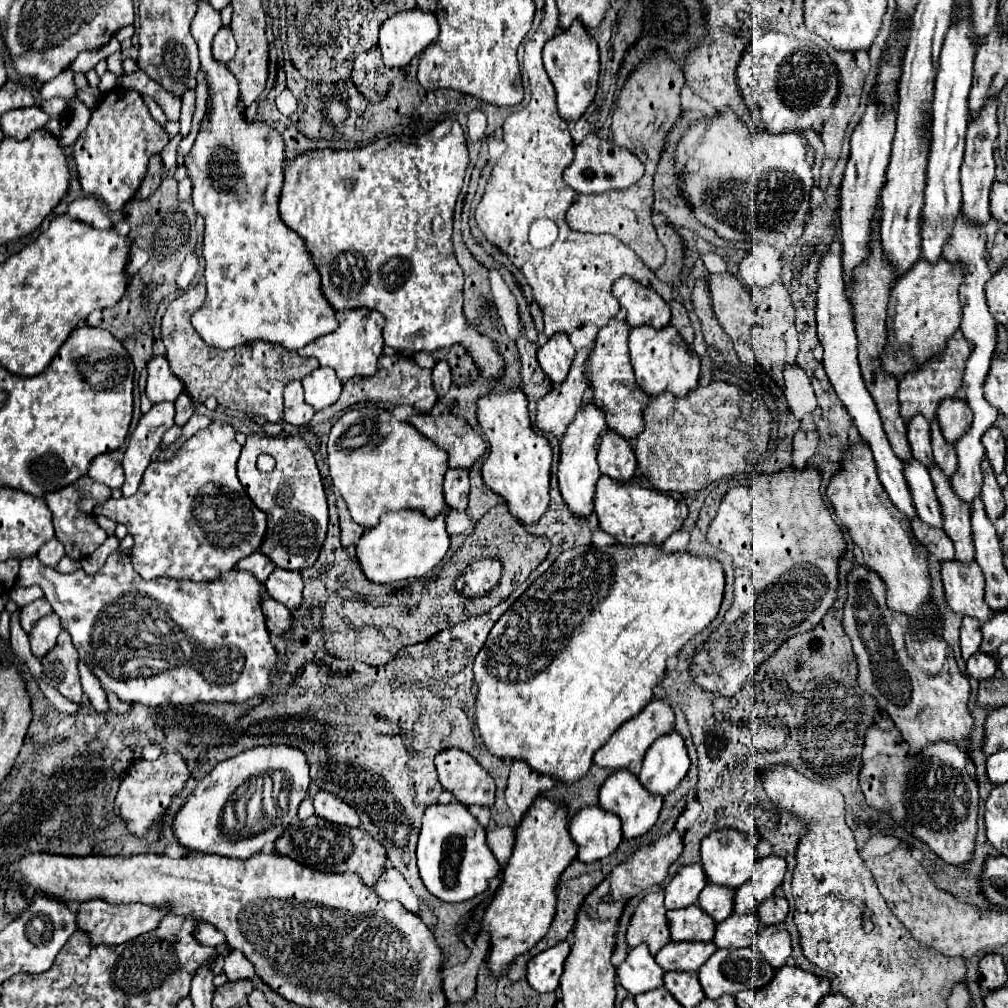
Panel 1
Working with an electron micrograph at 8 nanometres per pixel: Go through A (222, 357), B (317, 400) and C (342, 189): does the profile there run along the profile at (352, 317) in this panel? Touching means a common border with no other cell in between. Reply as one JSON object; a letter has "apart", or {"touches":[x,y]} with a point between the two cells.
{"A":{"touches":[308,356]},"B":{"touches":[334,371]},"C":{"touches":[375,310]}}

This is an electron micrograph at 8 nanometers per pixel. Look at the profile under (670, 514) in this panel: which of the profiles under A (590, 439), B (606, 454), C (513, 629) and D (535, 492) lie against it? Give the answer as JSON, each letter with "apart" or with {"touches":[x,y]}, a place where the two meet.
{"A":{"touches":[594,492]},"B":{"touches":[618,479]},"C":{"touches":[638,544]},"D":"apart"}

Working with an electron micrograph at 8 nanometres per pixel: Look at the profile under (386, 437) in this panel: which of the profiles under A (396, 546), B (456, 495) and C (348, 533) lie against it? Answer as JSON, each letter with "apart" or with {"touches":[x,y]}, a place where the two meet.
{"A":{"touches":[403,509]},"B":{"touches":[443,487]},"C":{"touches":[349,512]}}

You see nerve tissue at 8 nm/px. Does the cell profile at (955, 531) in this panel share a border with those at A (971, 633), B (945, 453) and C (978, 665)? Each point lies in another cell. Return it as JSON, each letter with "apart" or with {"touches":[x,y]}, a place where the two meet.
{"A":"apart","B":{"touches":[940,470]},"C":"apart"}

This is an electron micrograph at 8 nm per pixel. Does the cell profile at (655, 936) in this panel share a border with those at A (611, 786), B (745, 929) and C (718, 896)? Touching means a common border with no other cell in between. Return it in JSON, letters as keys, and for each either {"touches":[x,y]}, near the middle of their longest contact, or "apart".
{"A":"apart","B":"apart","C":"apart"}

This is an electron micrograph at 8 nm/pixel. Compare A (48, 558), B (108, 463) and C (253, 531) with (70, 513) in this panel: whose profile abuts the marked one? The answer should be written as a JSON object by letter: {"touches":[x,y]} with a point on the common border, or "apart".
{"A":{"touches":[62,544]},"B":{"touches":[98,481]},"C":{"touches":[100,503]}}

